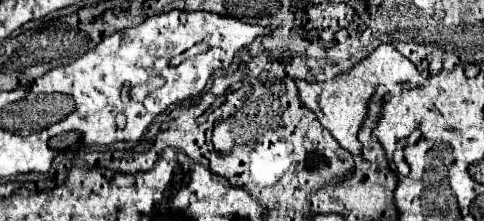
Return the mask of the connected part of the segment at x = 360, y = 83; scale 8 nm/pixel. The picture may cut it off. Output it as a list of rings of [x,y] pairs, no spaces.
[[[387,42],[387,44],[379,44],[369,56],[365,56],[349,72],[341,72],[333,80],[327,82],[295,80],[295,84],[299,90],[299,100],[317,114],[321,126],[327,128],[345,150],[349,150],[353,156],[361,156],[357,130],[367,114],[367,100],[371,98],[377,86],[409,82],[411,78],[417,78],[417,68],[403,54],[399,54],[393,44]]]

